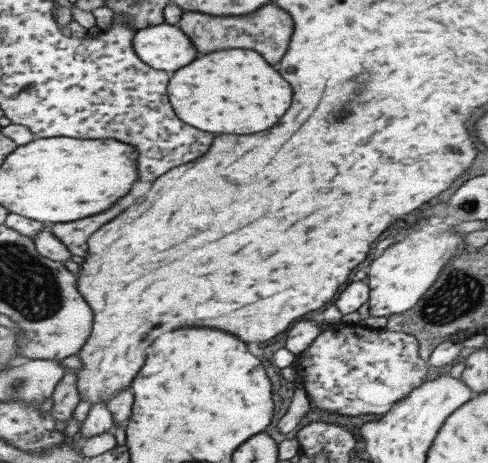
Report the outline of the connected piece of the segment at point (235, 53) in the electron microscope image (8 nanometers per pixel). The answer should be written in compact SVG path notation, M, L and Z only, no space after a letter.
M237 48L207 54L191 64L191 68L183 68L183 72L177 72L171 78L170 101L175 104L176 113L179 112L179 116L183 116L183 120L187 120L187 124L195 128L215 134L257 134L279 124L279 120L291 108L293 88L259 52Z

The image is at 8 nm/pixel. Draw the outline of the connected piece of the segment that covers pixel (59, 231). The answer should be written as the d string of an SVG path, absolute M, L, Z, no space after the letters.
M117 202L117 208L111 208L109 212L103 212L103 216L89 216L87 220L75 220L70 223L54 223L53 232L65 244L72 254L77 256L87 256L89 238L107 222L117 218L123 213L125 206Z

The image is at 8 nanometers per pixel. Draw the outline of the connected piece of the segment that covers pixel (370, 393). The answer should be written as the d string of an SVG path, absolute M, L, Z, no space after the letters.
M343 326L339 330L325 329L319 333L311 342L311 346L304 350L300 355L300 361L295 365L297 374L301 378L301 388L307 390L307 394L311 396L313 406L323 410L323 412L331 412L331 414L339 414L339 416L359 416L359 414L385 414L397 400L402 400L413 390L413 388L419 387L427 381L427 365L429 364L426 360L419 357L418 342L413 335L397 332L395 330L363 330L359 326Z

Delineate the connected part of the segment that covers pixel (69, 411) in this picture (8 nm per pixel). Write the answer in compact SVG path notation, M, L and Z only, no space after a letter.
M68 369L61 383L57 385L52 396L54 402L50 411L50 416L57 421L61 420L65 423L73 418L73 412L81 400L81 392L79 392L77 382L77 371Z

